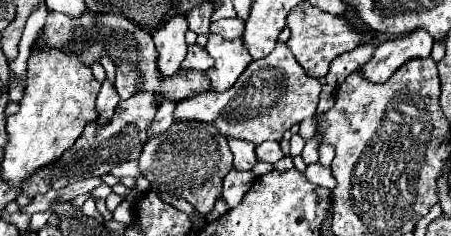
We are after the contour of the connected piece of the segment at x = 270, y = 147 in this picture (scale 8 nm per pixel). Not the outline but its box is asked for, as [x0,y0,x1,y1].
[255,141,283,163]

